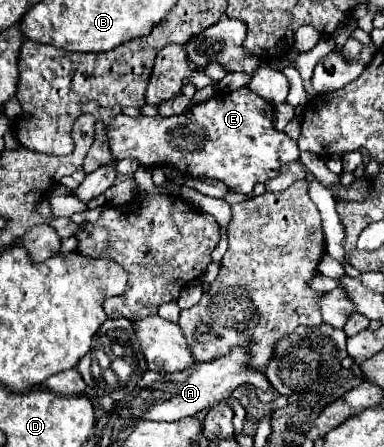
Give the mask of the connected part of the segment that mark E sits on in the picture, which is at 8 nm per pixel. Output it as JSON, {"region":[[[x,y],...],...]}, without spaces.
{"region":[[[248,86],[238,88],[238,90],[228,90],[228,92],[218,92],[214,98],[194,104],[180,116],[116,116],[108,124],[108,138],[110,138],[110,148],[116,160],[122,158],[132,158],[138,160],[140,166],[154,168],[154,166],[174,166],[182,176],[188,178],[214,178],[230,186],[234,192],[240,194],[250,194],[256,182],[266,182],[274,176],[278,176],[280,168],[296,162],[300,158],[300,150],[296,140],[292,140],[286,132],[280,132],[274,128],[274,106],[268,104],[264,98],[258,94],[250,92]]]}

